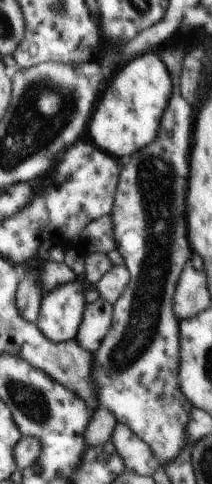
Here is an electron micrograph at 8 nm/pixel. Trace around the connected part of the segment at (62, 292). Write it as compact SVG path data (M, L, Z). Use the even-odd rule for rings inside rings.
M74 280L43 295L37 326L49 340L75 339L87 304L84 293L84 285Z

